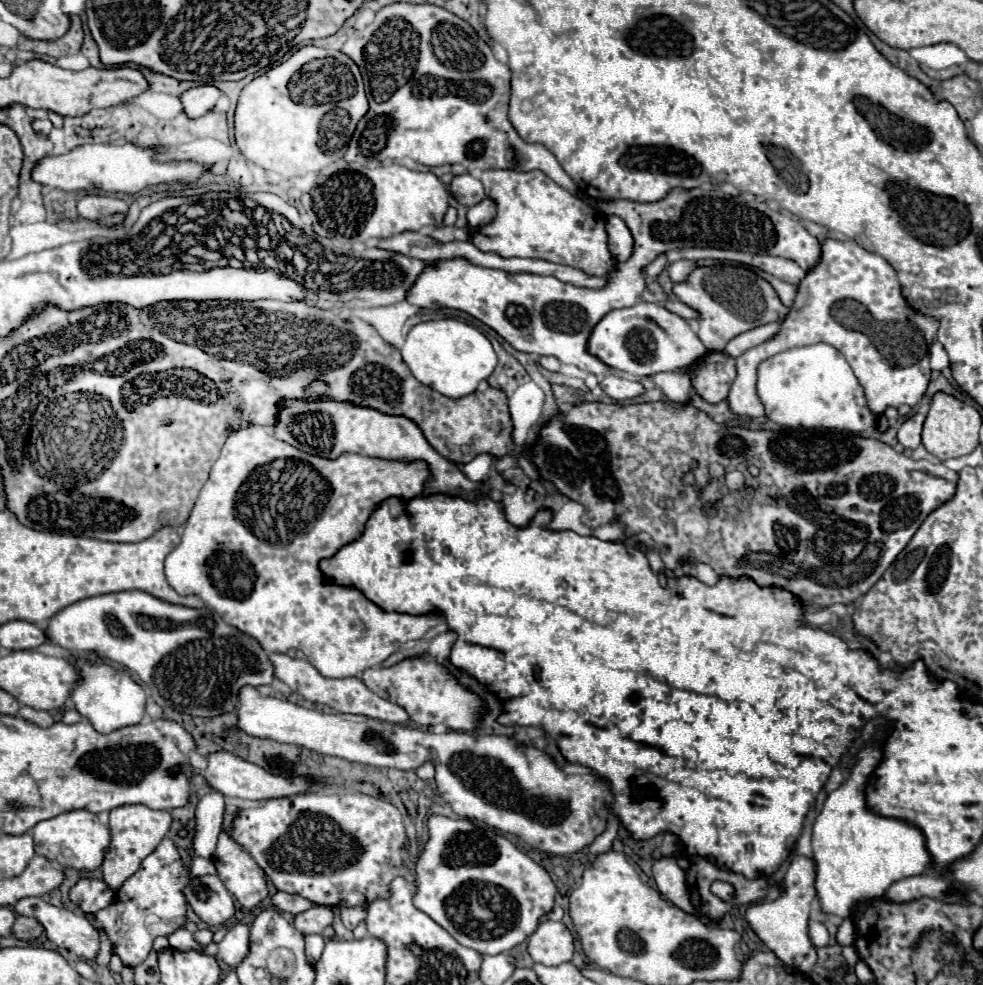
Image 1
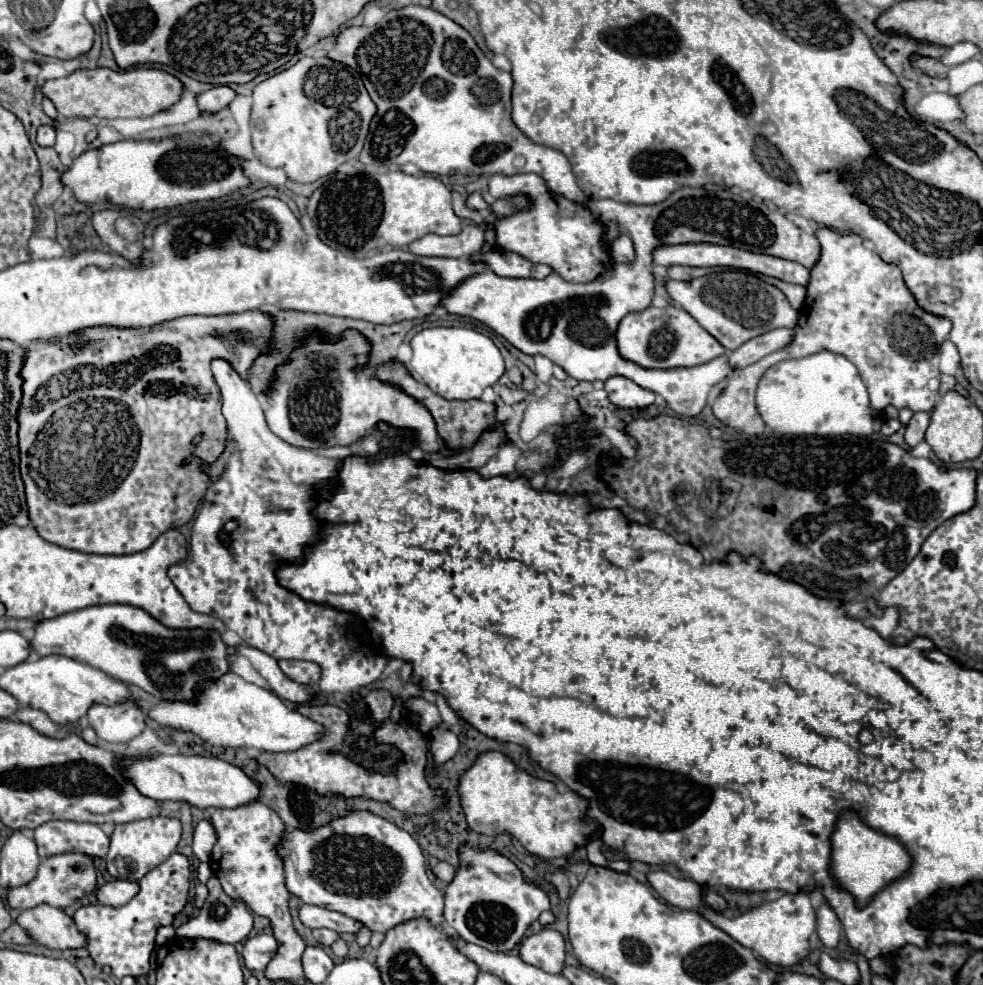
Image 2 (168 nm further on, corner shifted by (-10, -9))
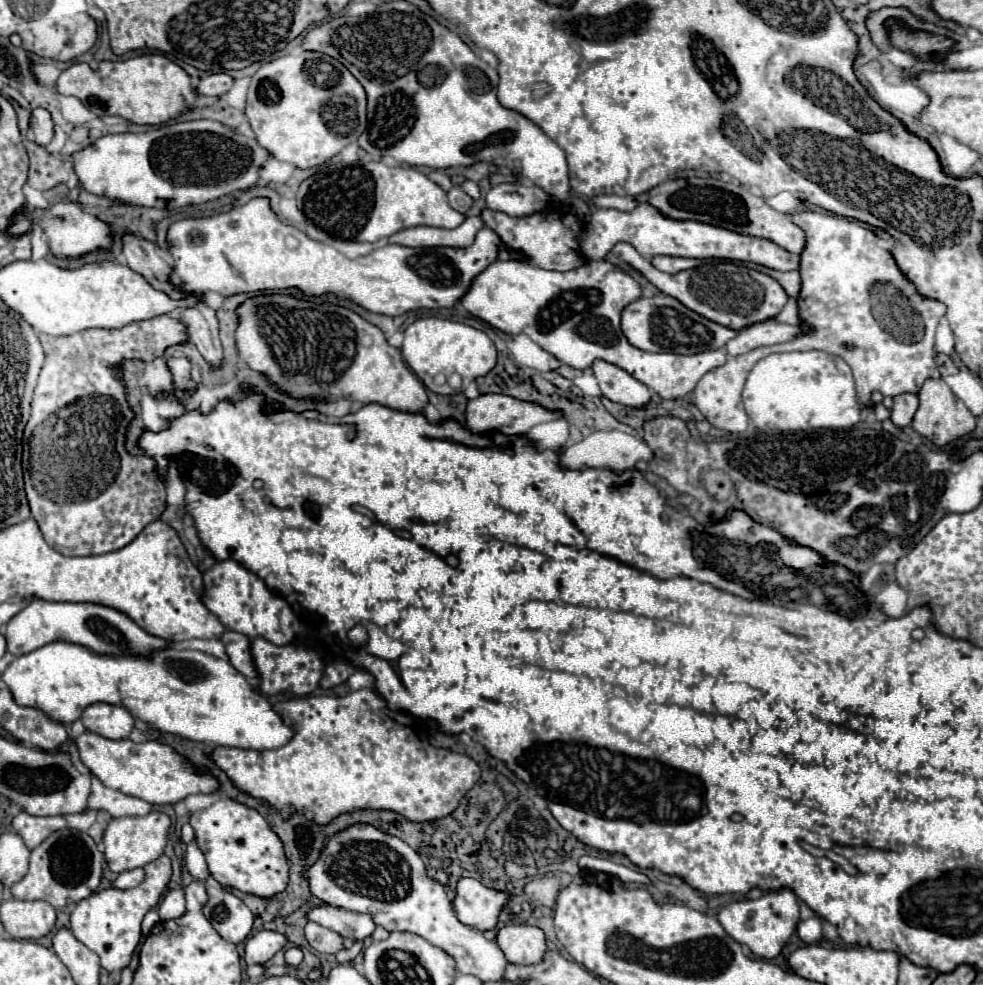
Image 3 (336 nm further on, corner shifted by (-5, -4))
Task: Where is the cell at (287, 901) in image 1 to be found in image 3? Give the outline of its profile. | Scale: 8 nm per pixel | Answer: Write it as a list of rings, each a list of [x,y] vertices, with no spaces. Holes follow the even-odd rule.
[[[333,905],[313,907],[307,913],[307,919],[315,921],[327,929],[333,929],[335,933],[339,933],[343,937],[351,937],[353,941],[363,941],[375,929],[375,923],[373,923],[373,919],[369,919],[369,915],[345,911],[345,909],[333,907]]]

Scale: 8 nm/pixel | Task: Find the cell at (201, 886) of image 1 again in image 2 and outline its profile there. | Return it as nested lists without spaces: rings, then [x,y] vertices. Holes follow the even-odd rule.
[[[212,876],[208,880],[208,898],[206,898],[206,904],[204,908],[198,912],[198,916],[190,918],[184,926],[176,928],[176,934],[180,938],[212,938],[212,940],[218,940],[218,942],[228,942],[228,944],[238,944],[242,940],[248,938],[252,926],[254,926],[254,920],[252,920],[252,912],[246,908],[244,902],[240,900],[232,900],[220,886],[218,878]]]

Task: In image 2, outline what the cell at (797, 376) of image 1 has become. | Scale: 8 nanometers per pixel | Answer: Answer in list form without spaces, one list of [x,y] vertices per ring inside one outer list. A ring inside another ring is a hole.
[[[834,352],[784,360],[768,368],[756,388],[756,408],[766,426],[778,434],[870,436],[878,432],[882,424],[882,414],[870,406],[866,386],[856,366]]]

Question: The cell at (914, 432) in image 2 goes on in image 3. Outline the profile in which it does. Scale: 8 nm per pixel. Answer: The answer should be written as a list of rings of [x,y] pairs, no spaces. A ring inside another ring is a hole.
[[[899,395],[893,403],[893,409],[891,409],[891,421],[903,429],[903,427],[909,427],[913,423],[913,417],[915,417],[915,411],[919,407],[919,399],[917,395]]]

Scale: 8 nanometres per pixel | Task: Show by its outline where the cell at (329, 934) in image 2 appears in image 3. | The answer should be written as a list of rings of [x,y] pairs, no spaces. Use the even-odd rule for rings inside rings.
[[[311,921],[305,927],[305,937],[307,937],[309,945],[313,949],[317,949],[319,953],[337,953],[339,949],[343,949],[341,935],[337,935],[335,931],[331,931],[327,927],[311,923]]]

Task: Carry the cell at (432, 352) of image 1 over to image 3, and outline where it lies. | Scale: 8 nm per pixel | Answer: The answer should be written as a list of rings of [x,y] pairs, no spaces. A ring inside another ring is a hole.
[[[427,317],[427,319],[417,319],[405,329],[405,361],[429,391],[449,395],[453,391],[449,389],[447,383],[443,385],[435,383],[439,375],[447,379],[449,375],[457,373],[463,379],[463,389],[465,389],[469,381],[487,375],[495,367],[497,351],[493,341],[475,327],[447,319]]]

